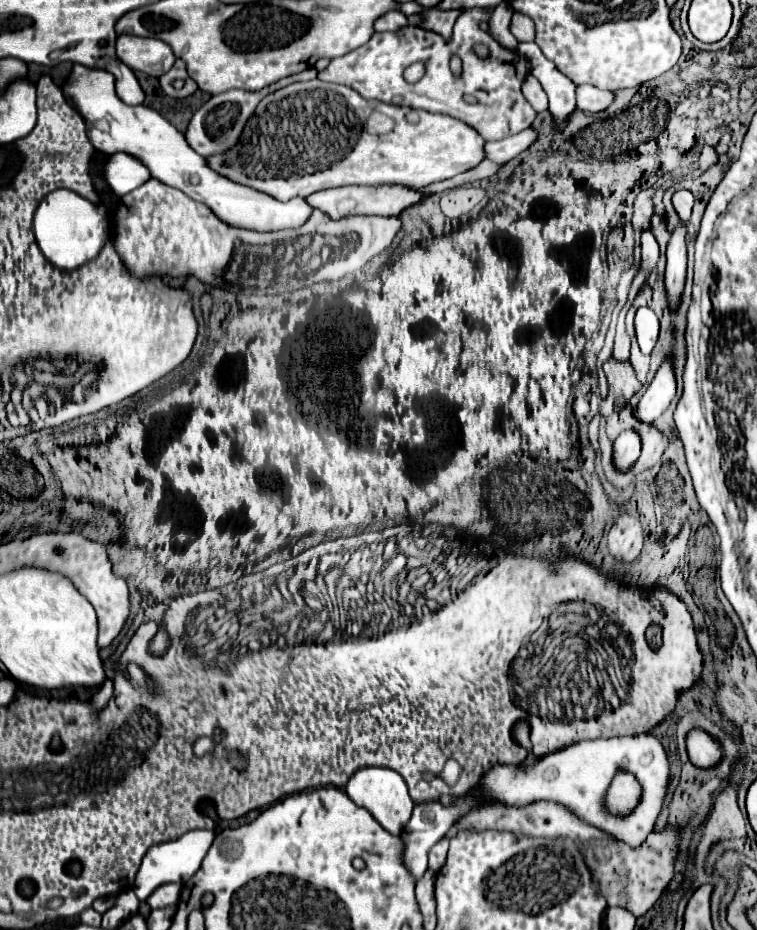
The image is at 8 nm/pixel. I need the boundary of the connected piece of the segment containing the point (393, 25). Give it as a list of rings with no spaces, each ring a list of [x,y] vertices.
[[[388,11],[388,15],[382,15],[374,23],[374,31],[398,31],[408,25],[408,17],[400,11]]]

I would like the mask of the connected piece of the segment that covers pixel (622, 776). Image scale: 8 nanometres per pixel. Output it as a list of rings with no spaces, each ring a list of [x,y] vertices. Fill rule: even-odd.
[[[622,771],[614,777],[614,781],[608,789],[606,805],[610,811],[624,815],[634,809],[634,805],[638,803],[638,797],[640,797],[640,785],[638,785],[636,777]]]

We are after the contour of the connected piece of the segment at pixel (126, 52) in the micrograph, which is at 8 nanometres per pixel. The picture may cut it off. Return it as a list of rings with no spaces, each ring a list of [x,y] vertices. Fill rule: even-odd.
[[[120,35],[116,41],[116,53],[118,59],[130,69],[144,71],[154,77],[168,72],[176,61],[168,43],[160,39],[146,39],[134,35]]]

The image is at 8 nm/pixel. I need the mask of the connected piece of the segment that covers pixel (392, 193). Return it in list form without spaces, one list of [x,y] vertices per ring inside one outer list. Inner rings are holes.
[[[346,185],[346,187],[334,187],[334,189],[324,189],[316,191],[306,197],[308,205],[314,209],[320,209],[324,215],[330,219],[344,219],[352,215],[380,215],[380,217],[394,217],[408,205],[414,205],[422,199],[424,195],[416,189],[392,185],[392,187],[364,187],[364,185]]]

